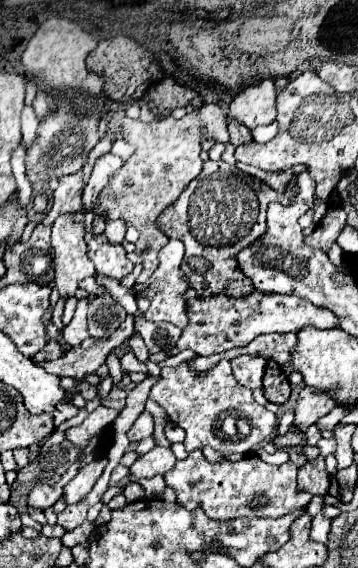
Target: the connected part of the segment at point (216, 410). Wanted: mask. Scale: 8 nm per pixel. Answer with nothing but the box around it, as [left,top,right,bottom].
[151,360,277,454]

